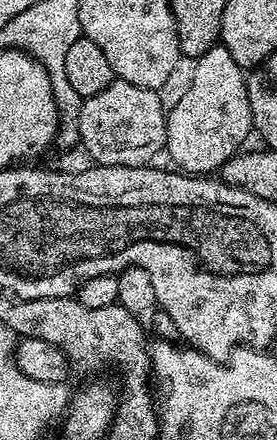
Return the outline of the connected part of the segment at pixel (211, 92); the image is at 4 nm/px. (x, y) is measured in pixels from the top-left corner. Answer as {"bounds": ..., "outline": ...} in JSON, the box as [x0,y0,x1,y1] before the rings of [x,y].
{"bounds":[164,43,254,176],"outline":[[[220,43],[214,45],[211,51],[198,57],[193,65],[195,67],[188,87],[173,109],[171,107],[167,112],[164,149],[177,170],[191,176],[203,176],[213,174],[212,171],[221,170],[224,162],[241,150],[243,146],[241,144],[247,139],[249,133],[253,132],[254,120],[251,117],[251,107],[248,103],[245,72],[226,48]]]}

